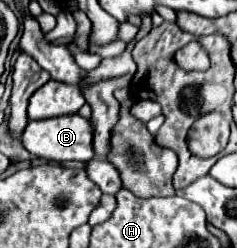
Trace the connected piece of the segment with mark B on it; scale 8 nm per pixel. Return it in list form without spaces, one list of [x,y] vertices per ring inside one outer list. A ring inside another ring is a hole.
[[[81,114],[55,116],[47,120],[31,120],[23,132],[23,146],[45,160],[63,162],[63,160],[79,160],[87,162],[93,158],[93,124],[89,118]]]

